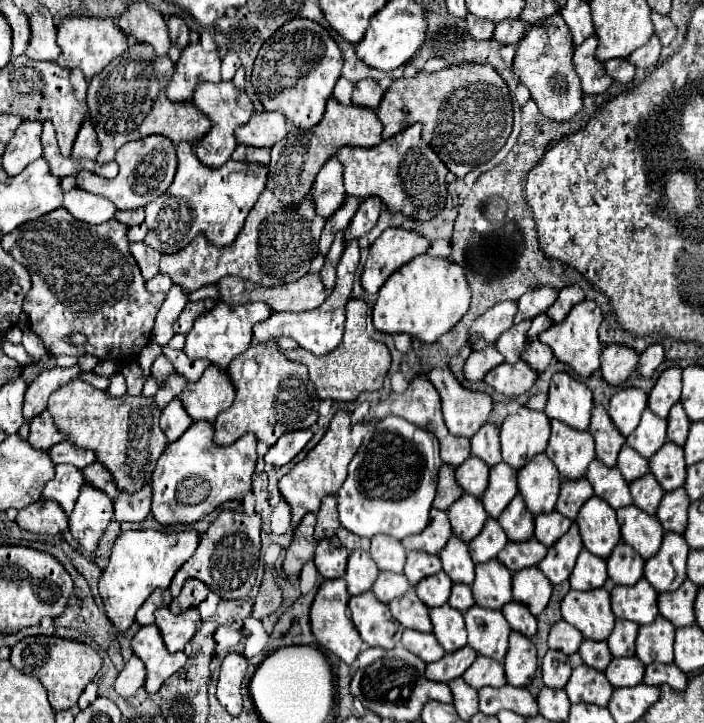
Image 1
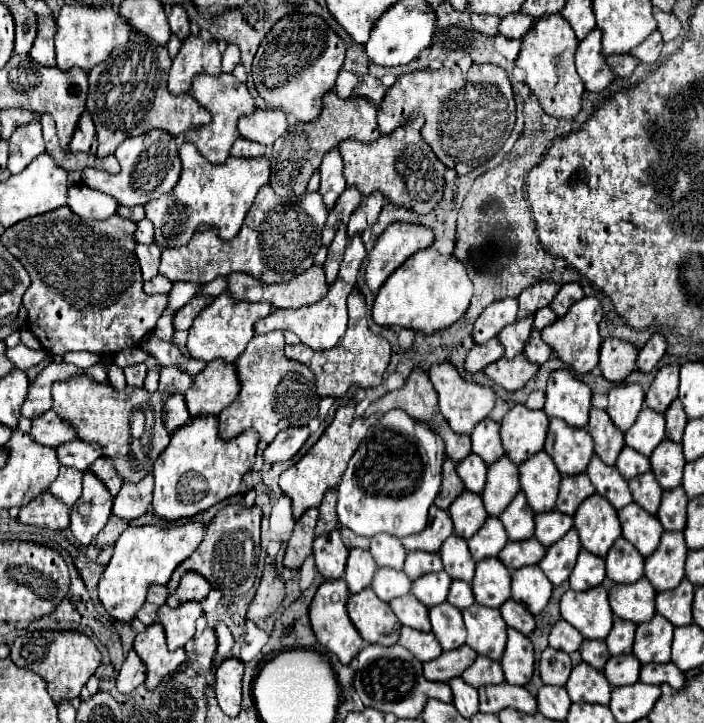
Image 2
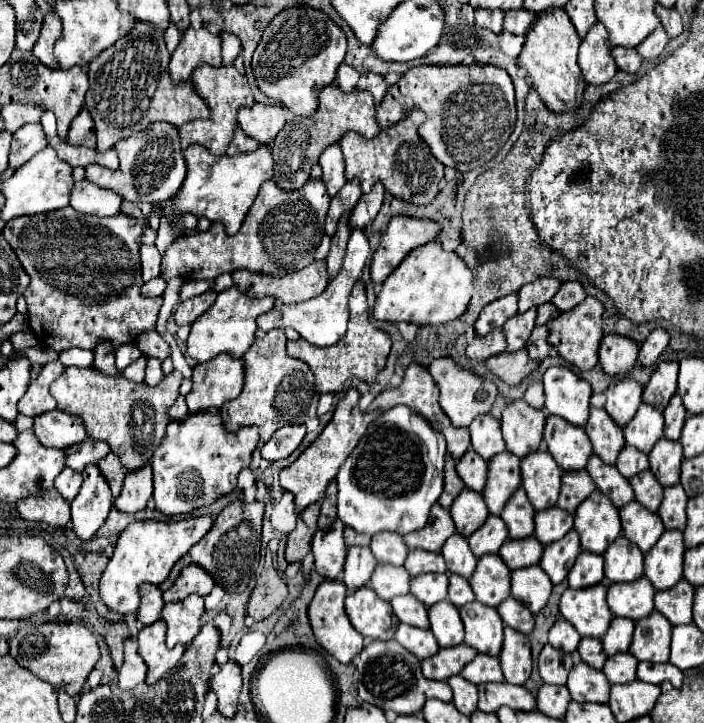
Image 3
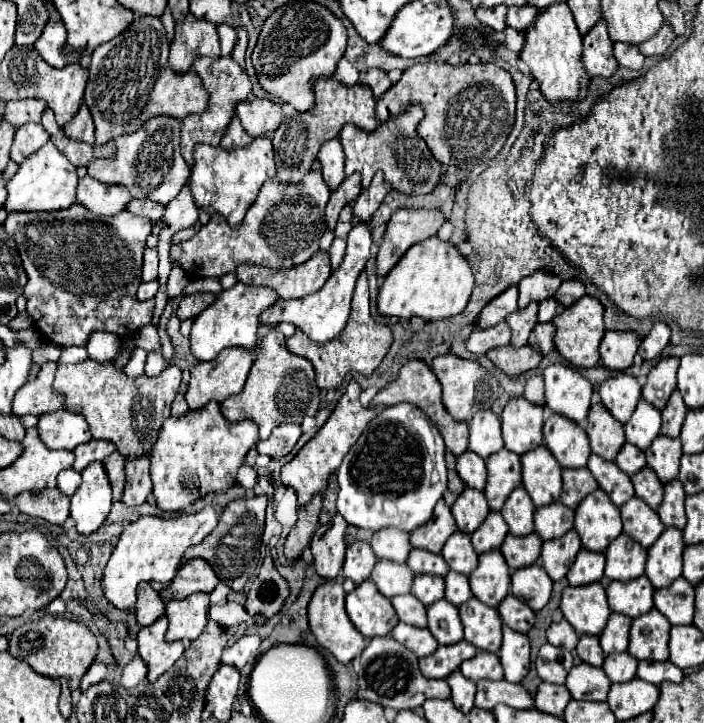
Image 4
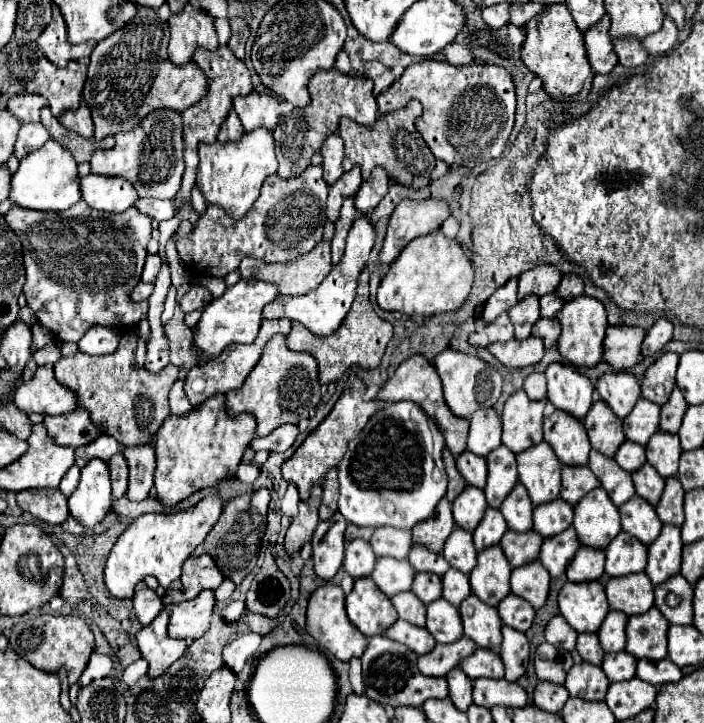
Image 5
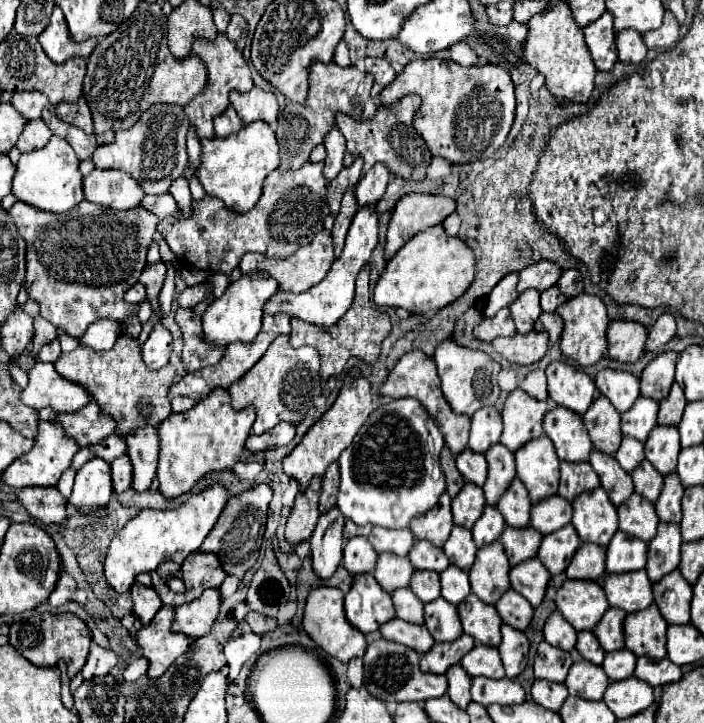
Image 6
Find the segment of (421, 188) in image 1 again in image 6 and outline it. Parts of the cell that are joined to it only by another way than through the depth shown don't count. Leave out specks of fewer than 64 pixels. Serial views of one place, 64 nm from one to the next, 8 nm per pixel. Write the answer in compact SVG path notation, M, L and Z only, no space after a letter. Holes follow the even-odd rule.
M408 94L394 104L378 106L376 116L372 120L368 120L366 124L362 124L346 114L336 114L336 126L342 130L342 134L346 138L344 166L352 164L356 154L360 154L364 158L364 172L368 172L372 168L372 162L382 162L396 176L422 180L426 176L426 168L430 164L432 154L430 154L426 142L422 140L422 136L412 128L412 118L414 118L416 110L420 108L420 104L422 104L420 96Z

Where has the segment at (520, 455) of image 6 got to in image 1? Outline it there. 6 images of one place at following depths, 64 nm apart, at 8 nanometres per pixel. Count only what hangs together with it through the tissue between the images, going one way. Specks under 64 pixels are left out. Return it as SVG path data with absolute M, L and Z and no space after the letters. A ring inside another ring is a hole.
M544 452L536 454L518 470L518 490L534 516L554 510L560 490L560 472L556 472L556 466Z

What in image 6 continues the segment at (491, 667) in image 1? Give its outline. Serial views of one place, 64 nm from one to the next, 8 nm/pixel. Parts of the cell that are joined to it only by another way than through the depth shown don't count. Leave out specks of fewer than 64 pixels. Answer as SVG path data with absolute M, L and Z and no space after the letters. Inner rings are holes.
M478 644L474 646L462 660L462 668L470 676L488 676L488 678L504 678L504 666L498 654L498 648Z

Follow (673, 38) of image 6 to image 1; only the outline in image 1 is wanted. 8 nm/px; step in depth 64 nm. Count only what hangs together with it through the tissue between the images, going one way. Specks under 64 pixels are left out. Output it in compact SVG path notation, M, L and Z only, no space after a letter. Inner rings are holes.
M652 36L644 46L636 48L636 50L628 56L628 60L630 60L634 66L642 66L642 68L654 66L654 64L658 62L660 48L662 48L662 44L660 44L658 36Z

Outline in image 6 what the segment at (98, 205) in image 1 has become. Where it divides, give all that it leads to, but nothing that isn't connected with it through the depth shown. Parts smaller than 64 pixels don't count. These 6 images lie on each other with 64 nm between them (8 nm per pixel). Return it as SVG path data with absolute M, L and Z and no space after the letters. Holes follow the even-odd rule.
M96 168L84 176L84 196L86 200L100 206L128 210L140 204L144 190L126 172Z

